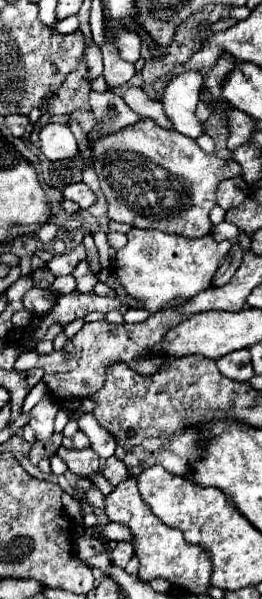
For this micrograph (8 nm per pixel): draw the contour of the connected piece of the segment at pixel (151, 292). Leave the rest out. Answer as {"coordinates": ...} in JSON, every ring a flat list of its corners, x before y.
{"coordinates":[[131,228,129,242,117,252,115,274,127,288,127,294,143,302,149,310,159,310,171,298,195,296,211,286,211,278,229,250,229,242,217,242,213,236,183,238,181,234,165,234,159,230]]}

